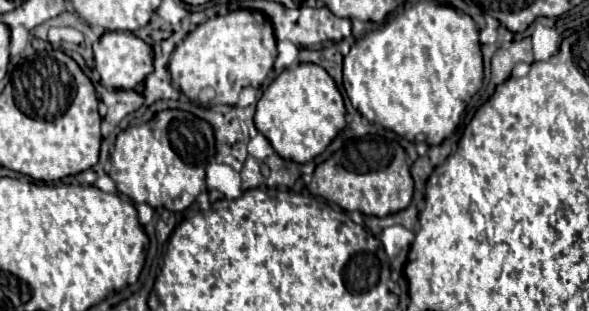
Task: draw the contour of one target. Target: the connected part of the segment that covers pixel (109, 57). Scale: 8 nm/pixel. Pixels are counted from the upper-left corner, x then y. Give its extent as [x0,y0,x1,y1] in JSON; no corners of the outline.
[94,32,152,90]

